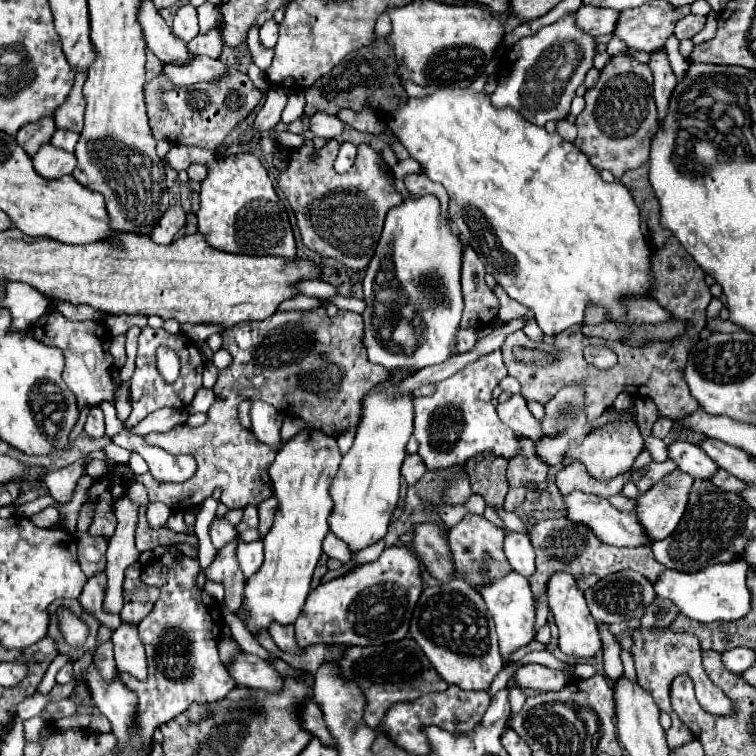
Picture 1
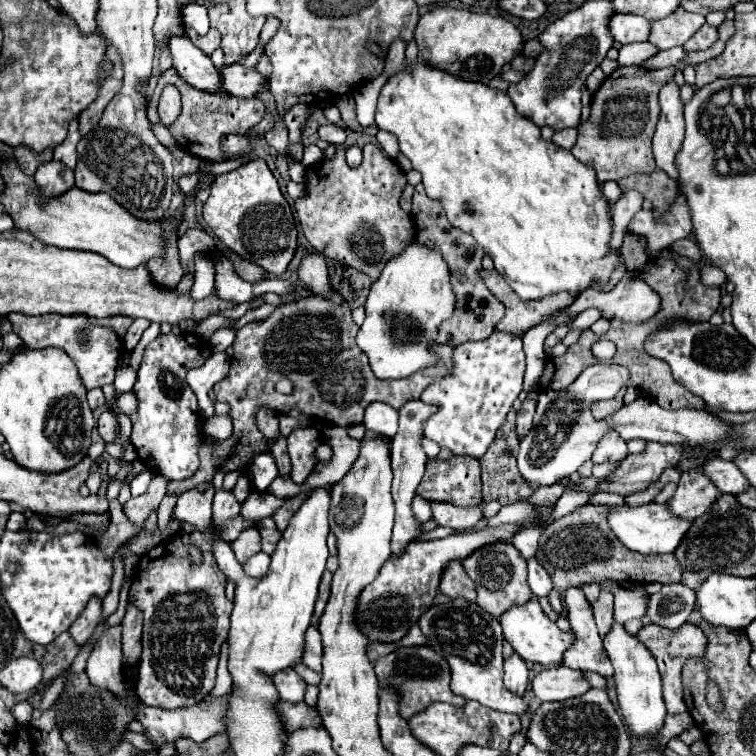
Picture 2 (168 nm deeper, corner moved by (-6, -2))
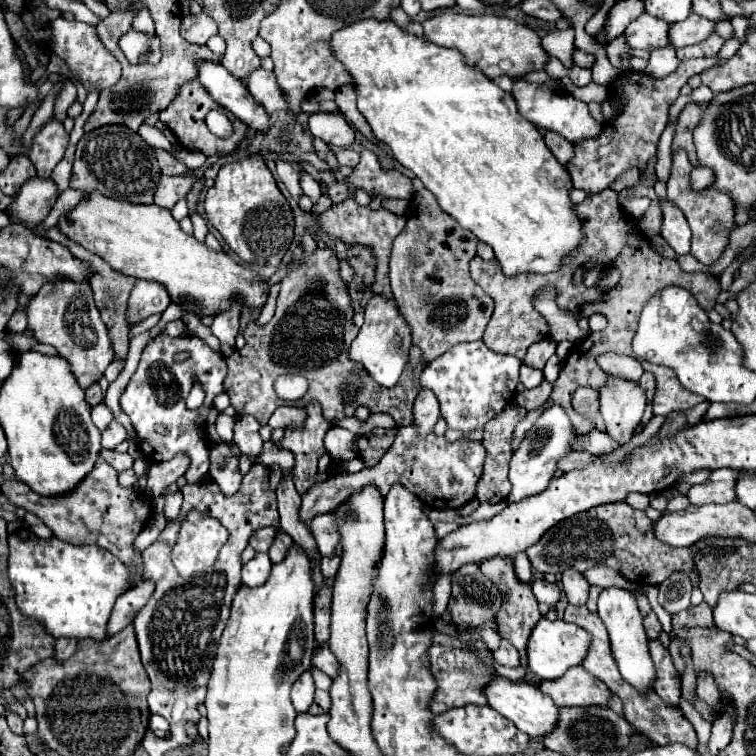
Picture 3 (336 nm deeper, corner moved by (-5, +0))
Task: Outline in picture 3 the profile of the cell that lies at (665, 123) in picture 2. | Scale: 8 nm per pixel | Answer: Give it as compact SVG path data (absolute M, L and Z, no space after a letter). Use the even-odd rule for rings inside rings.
M679 150L673 158L673 166L671 166L671 178L667 182L667 200L677 206L689 226L691 226L691 232L693 232L693 242L691 242L691 254L701 262L701 264L715 264L721 254L725 252L725 248L729 246L729 232L733 230L733 200L721 192L721 190L715 190L715 188L705 188L705 190L691 190L691 184L689 184L689 174L691 174L691 164L687 160L687 154L683 150Z

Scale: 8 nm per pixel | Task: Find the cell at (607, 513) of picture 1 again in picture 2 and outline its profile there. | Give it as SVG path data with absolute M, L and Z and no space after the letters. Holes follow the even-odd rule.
M620 504L620 506L610 506L608 510L608 524L610 530L616 534L616 538L634 552L640 554L666 554L674 552L676 544L680 544L684 532L690 528L692 520L676 518L668 512L666 504L644 504L644 506L630 506L630 504Z

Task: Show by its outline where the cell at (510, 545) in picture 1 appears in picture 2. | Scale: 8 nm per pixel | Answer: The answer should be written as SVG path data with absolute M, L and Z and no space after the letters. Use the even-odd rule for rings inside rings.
M528 558L528 584L536 596L548 596L552 590L552 580L536 558Z

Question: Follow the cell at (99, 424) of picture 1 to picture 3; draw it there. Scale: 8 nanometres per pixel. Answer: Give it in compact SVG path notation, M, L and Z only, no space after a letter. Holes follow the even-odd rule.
M111 422L109 426L107 426L107 430L103 430L103 440L101 440L101 444L103 444L103 448L115 448L115 446L119 446L121 442L125 442L127 440L127 430L123 428L123 424L119 424L119 422Z

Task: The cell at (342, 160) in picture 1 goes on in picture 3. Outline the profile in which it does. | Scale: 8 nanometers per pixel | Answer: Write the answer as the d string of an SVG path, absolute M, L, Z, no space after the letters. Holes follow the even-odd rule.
M341 148L335 154L337 154L337 160L339 160L341 166L351 166L353 168L359 162L359 154L355 150L351 150L351 148Z

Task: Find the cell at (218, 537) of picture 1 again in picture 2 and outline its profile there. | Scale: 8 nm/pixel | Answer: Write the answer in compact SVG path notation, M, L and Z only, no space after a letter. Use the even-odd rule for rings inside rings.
M220 488L214 496L214 502L212 502L212 522L216 526L224 526L226 522L234 520L238 516L238 512L240 512L240 504L234 498L234 494Z

